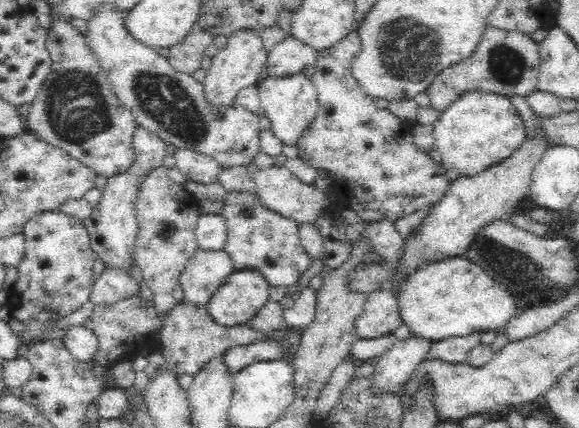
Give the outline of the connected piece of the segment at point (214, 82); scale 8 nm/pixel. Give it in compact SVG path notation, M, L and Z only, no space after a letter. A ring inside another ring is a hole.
M241 28L228 37L227 46L220 49L219 53L212 58L210 70L206 71L206 78L203 82L205 98L211 106L217 105L234 106L236 96L241 89L255 86L265 75L268 52L265 49L260 32L253 28Z

